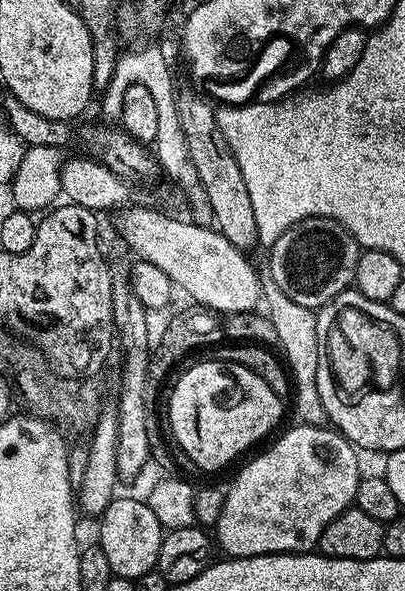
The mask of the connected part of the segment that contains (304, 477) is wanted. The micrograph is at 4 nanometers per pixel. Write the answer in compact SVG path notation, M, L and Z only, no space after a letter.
M298 426L285 432L252 463L245 464L227 496L222 496L213 524L213 539L224 556L248 559L254 555L314 552L325 525L354 504L361 478L356 448L340 442L339 459L334 459L323 452L312 428Z

